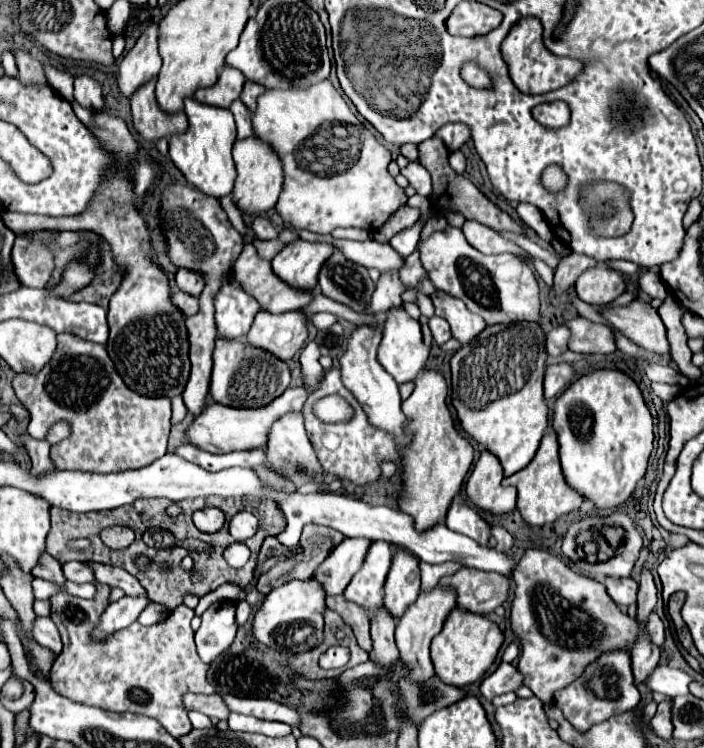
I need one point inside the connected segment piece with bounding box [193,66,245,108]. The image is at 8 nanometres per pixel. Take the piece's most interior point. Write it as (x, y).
(230, 83)

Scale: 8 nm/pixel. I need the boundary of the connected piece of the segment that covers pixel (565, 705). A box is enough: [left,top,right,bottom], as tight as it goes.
[555,652,641,732]

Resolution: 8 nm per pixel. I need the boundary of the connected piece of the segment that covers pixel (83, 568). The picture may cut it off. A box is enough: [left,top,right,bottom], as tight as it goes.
[63,562,95,584]

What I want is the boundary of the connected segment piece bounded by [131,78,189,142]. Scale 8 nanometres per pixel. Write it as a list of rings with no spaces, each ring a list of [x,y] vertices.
[[[155,78],[131,96],[131,114],[135,130],[147,142],[171,138],[173,134],[183,134],[189,128],[187,116],[183,112],[165,114],[159,110],[155,100]]]

